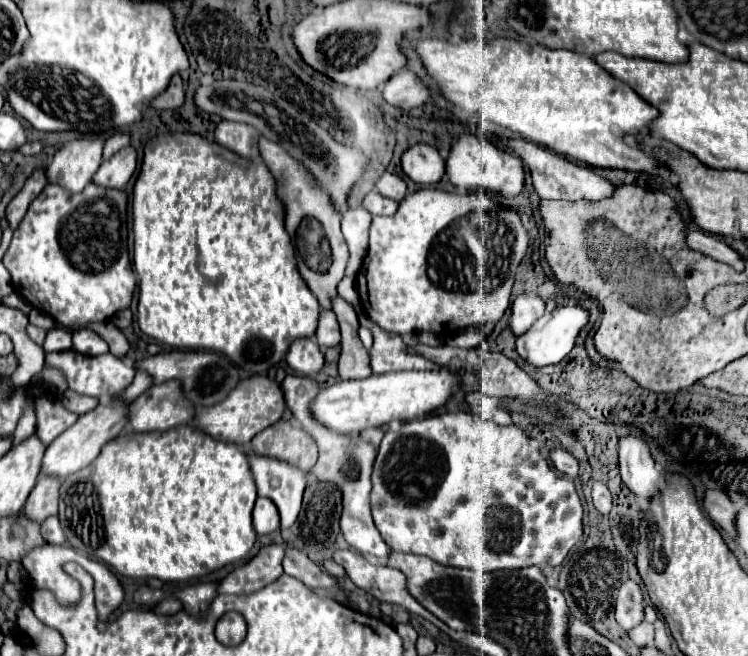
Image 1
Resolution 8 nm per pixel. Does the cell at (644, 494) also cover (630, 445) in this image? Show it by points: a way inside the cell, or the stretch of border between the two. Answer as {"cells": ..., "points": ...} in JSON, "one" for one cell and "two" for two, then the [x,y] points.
{"cells":"one","points":[[637,469]]}

